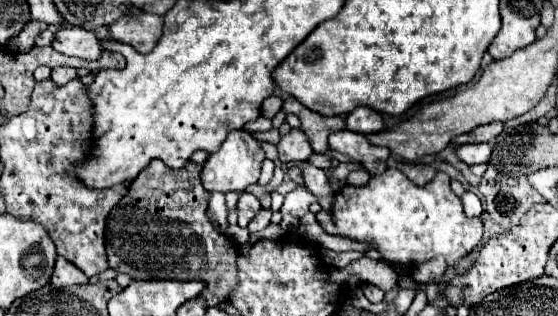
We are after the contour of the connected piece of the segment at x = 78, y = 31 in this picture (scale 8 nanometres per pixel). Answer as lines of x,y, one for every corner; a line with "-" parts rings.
63,26
55,34
53,48
65,56
77,56
83,60
97,60
103,54
101,40
83,28
73,28
73,26

